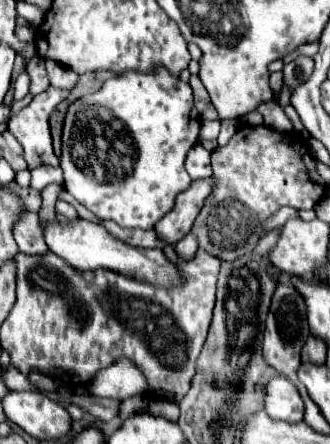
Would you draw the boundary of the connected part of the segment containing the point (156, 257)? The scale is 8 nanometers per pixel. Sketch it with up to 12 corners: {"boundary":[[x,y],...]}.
{"boundary":[[40,221],[52,253],[80,271],[110,269],[148,283],[180,283],[160,249],[104,227]]}

